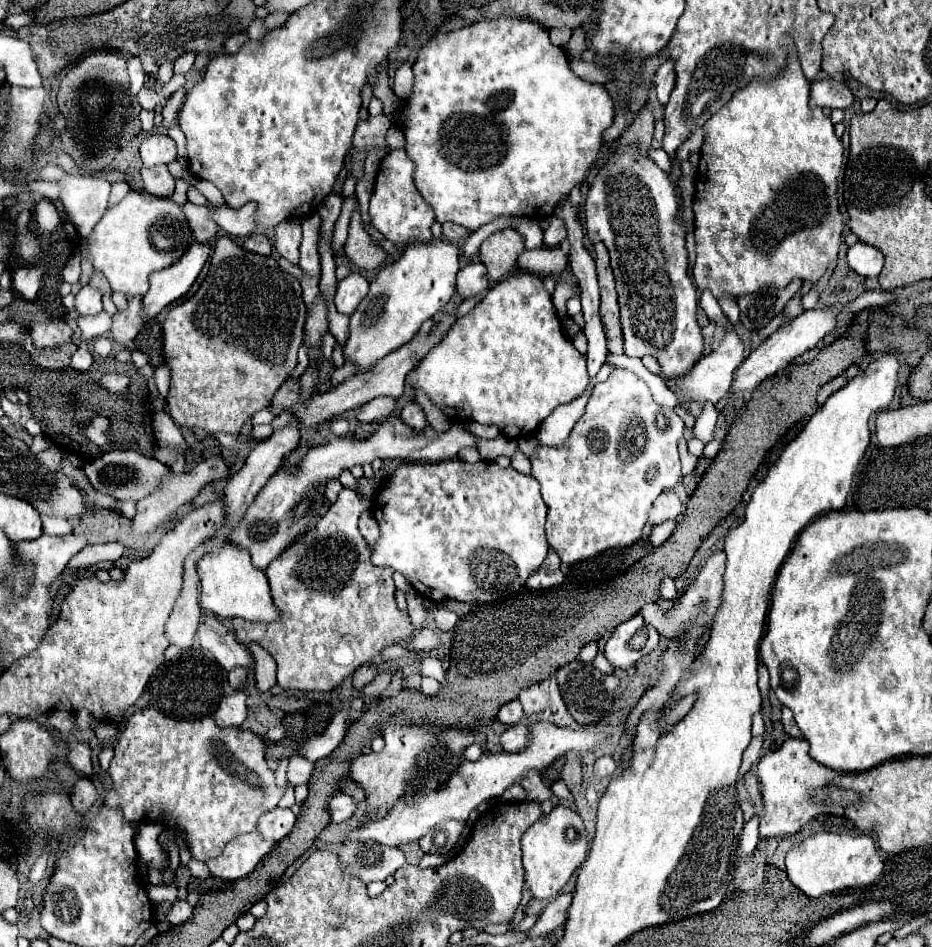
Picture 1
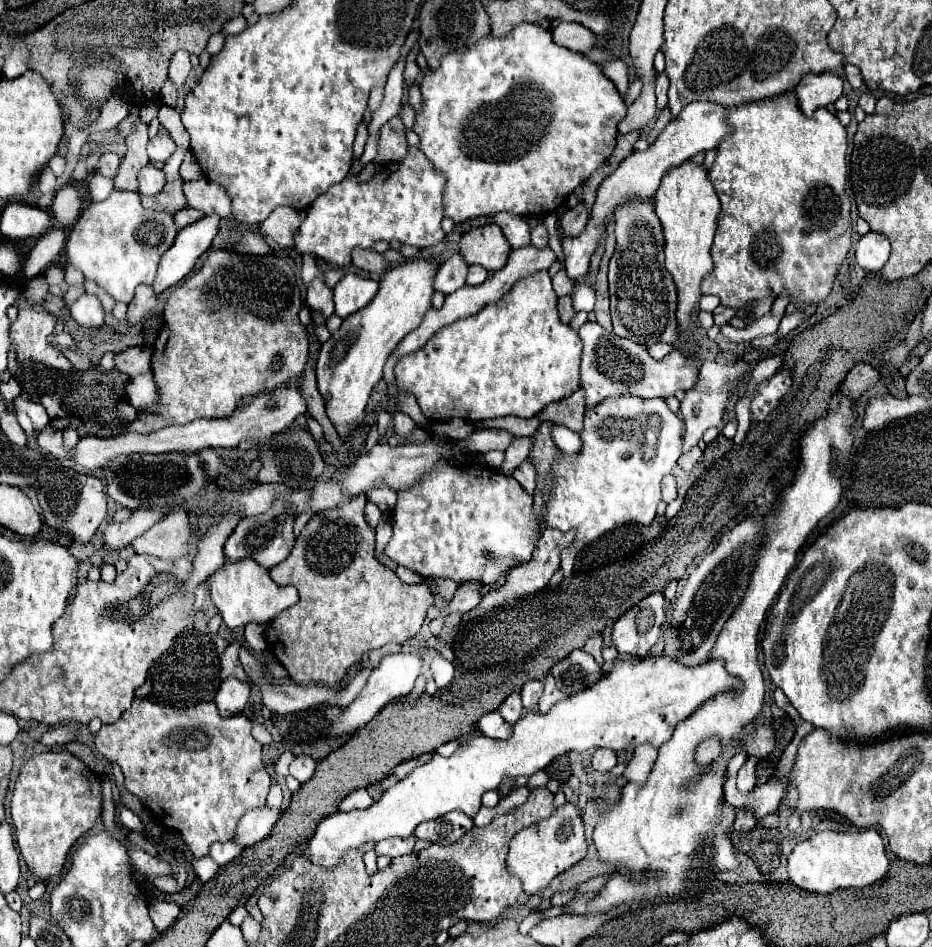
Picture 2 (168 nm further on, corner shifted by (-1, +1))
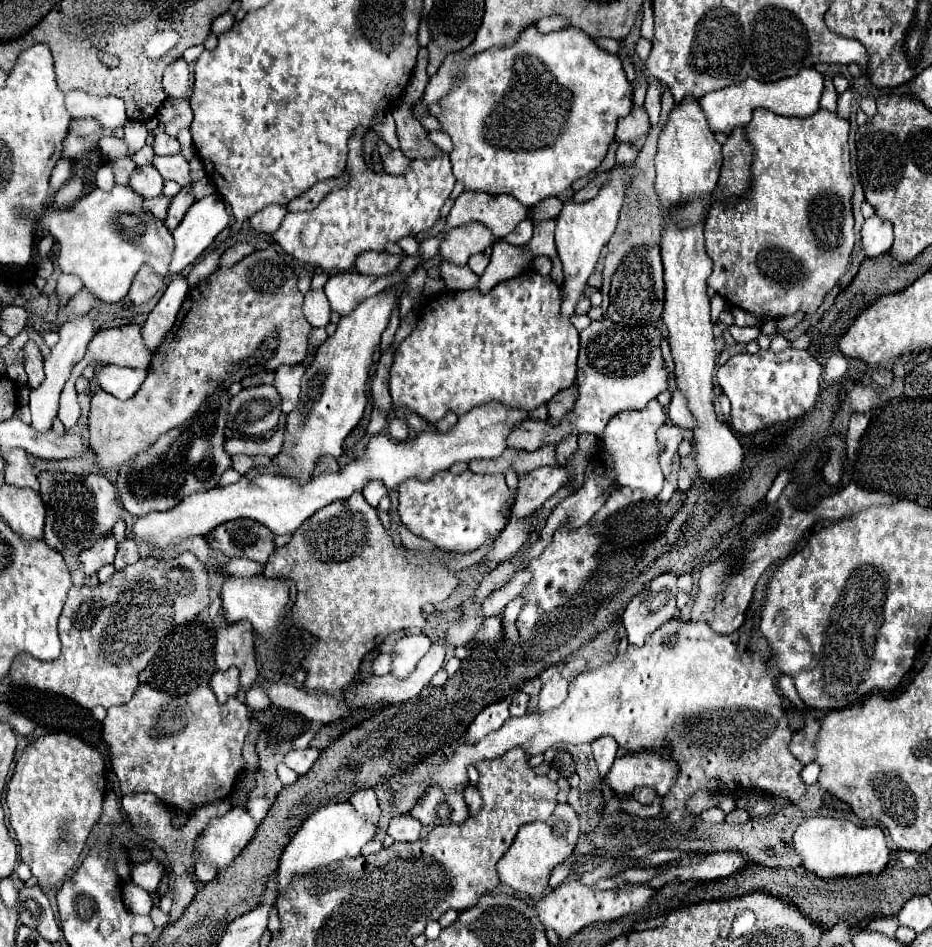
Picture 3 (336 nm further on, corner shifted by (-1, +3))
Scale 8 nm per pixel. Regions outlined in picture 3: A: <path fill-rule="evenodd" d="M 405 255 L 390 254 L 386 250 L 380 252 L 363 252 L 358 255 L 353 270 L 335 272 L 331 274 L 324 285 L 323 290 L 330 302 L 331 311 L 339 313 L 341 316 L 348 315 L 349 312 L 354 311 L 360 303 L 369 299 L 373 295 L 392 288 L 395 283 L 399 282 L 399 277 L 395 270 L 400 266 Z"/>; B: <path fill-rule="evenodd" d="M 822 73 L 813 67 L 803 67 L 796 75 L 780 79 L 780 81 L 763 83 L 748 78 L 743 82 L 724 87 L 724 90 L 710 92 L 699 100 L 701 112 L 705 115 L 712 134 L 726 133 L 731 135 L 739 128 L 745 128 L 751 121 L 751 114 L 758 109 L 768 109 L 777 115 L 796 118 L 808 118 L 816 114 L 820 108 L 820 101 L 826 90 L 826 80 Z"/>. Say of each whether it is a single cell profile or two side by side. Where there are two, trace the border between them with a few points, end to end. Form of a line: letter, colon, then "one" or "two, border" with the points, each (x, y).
A: two, border (354, 269), (363, 274), (376, 276), (394, 272)
B: one

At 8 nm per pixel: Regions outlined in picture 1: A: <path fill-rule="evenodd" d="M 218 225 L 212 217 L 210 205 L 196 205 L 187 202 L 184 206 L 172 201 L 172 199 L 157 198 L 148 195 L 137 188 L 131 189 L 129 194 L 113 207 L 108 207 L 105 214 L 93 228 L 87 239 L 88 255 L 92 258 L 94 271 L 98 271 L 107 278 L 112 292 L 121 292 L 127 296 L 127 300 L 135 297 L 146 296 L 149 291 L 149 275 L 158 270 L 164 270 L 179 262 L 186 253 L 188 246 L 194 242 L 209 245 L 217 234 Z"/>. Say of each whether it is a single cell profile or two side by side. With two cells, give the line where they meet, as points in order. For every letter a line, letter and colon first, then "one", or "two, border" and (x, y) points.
A: two, border (182, 207), (183, 215), (196, 241)

